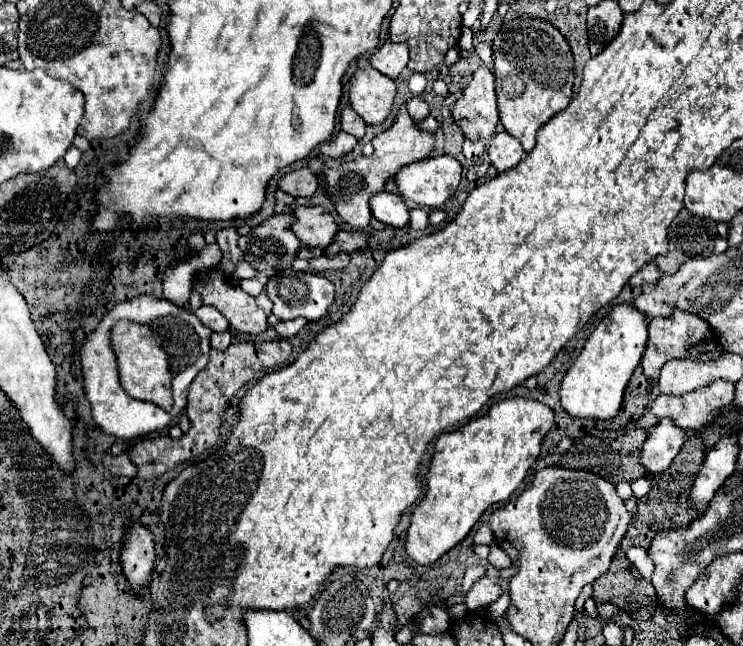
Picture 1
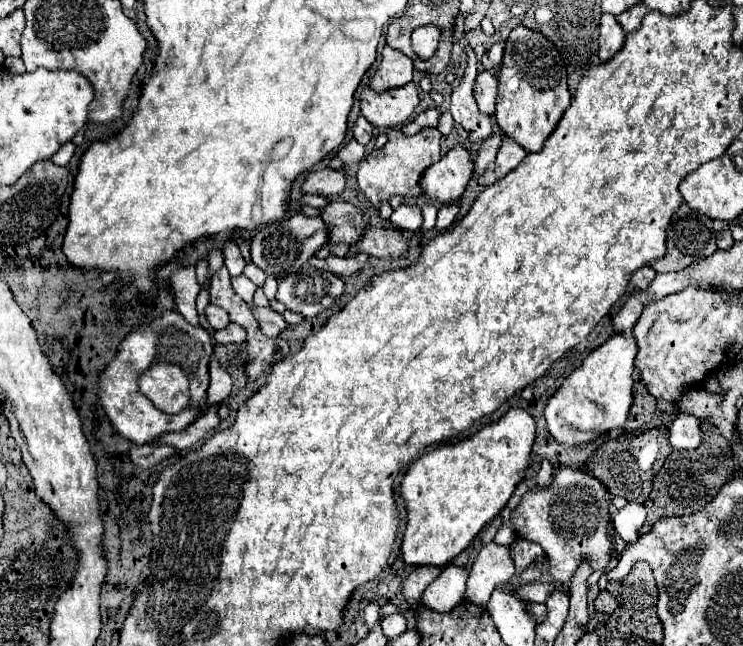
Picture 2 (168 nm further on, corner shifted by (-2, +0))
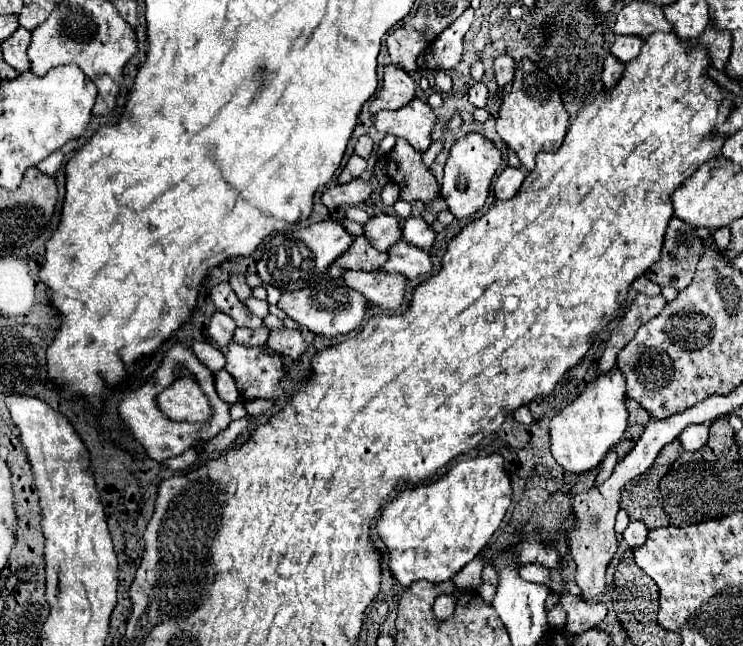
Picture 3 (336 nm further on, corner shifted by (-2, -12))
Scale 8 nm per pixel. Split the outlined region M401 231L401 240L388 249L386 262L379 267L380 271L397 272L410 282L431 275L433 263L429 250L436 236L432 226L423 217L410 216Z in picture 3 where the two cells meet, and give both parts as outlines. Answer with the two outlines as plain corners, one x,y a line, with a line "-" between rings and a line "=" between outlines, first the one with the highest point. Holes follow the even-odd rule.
410,216
406,218
404,225
401,227
402,240
407,244
413,244
417,248
429,251
435,241
436,233
432,226
424,221
423,217
=
401,239
388,249
386,262
379,269
386,273
397,272
404,276
406,281
414,282
431,275
433,263
430,258
430,251
407,244

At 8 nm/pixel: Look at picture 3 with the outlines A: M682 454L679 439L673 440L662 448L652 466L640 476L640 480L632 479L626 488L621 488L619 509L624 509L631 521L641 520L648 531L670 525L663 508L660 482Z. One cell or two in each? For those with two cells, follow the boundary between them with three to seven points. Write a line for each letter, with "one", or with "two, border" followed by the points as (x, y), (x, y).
A: one

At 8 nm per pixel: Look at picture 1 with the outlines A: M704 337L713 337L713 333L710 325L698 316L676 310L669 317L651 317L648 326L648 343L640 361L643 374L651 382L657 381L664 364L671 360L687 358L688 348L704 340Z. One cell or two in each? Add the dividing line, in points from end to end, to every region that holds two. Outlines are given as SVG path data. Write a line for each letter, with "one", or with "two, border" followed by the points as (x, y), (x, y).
A: one

